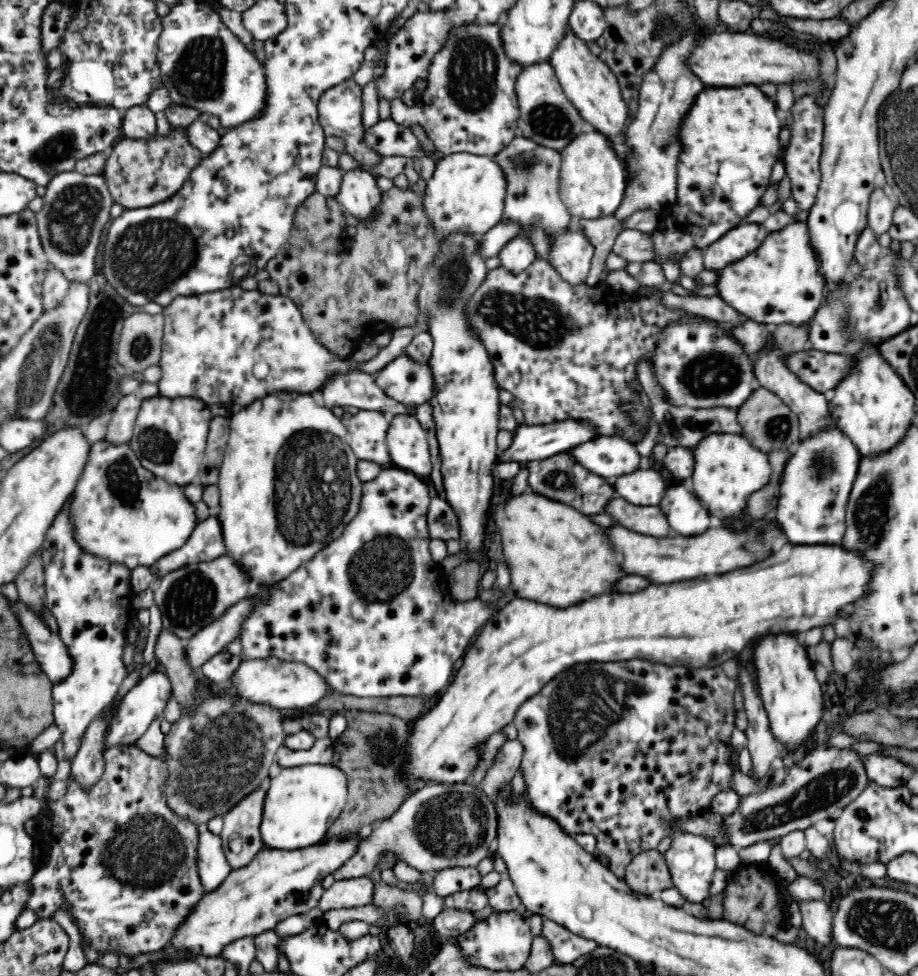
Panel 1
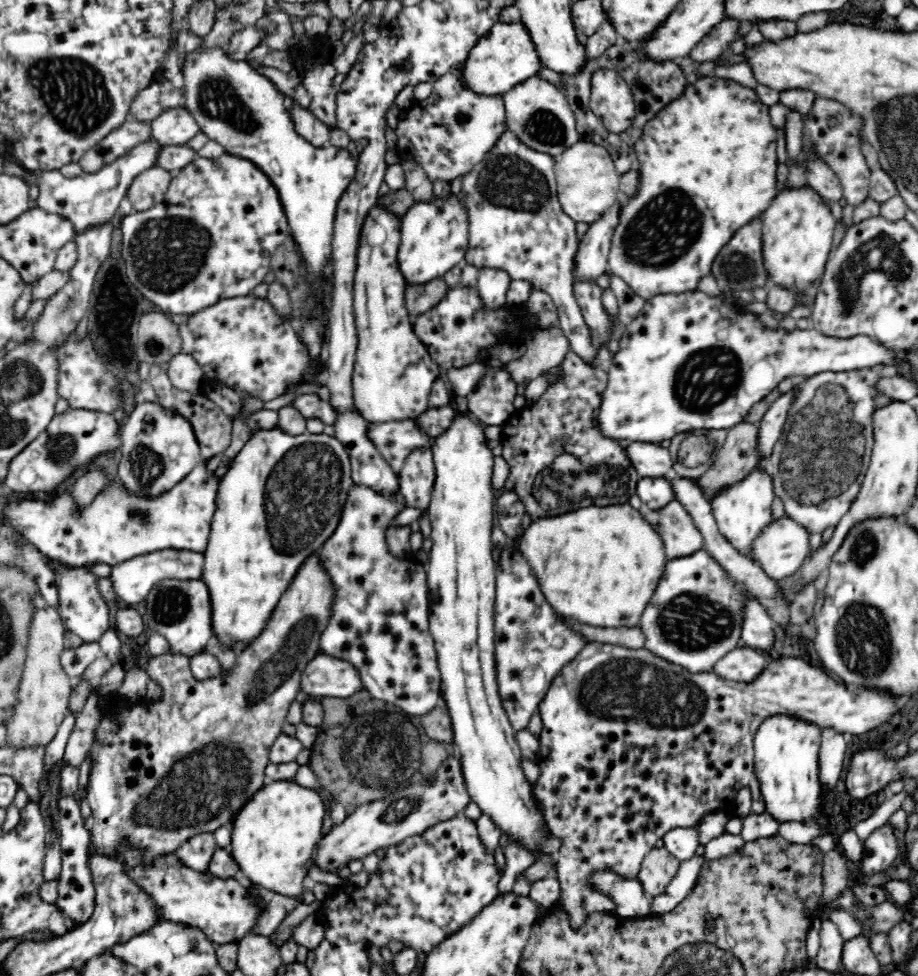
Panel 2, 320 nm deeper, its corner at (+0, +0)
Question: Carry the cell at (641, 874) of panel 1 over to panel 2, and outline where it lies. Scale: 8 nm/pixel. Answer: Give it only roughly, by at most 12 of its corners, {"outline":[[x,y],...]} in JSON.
{"outline":[[665,846],[644,857],[637,879],[650,897],[662,894],[681,863]]}

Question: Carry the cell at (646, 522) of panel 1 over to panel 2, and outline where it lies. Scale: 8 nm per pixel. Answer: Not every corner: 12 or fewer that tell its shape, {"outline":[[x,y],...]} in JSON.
{"outline":[[674,499],[642,509],[660,533],[668,560],[704,550],[691,514]]}

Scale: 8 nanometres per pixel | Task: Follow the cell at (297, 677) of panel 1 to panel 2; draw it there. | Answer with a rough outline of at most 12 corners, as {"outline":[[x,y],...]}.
{"outline":[[320,652],[301,692],[348,698],[363,688],[352,663]]}

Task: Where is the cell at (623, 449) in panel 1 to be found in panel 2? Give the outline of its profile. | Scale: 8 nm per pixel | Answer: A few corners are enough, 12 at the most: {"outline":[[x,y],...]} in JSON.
{"outline":[[629,442],[625,452],[640,477],[680,477],[669,448]]}

